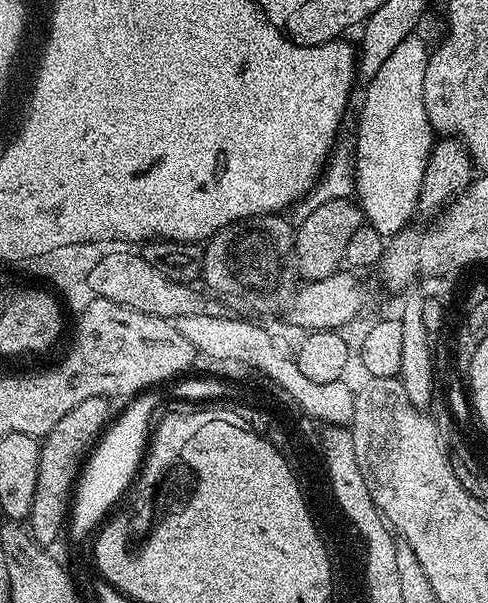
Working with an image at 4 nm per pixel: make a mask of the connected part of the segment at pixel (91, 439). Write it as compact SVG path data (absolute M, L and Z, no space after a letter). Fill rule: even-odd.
M94 396L93 398L85 398L85 402L77 402L77 406L73 406L73 410L69 410L69 414L65 414L65 418L61 418L61 422L57 422L57 426L53 426L53 430L49 430L49 434L42 437L39 446L37 490L33 494L33 506L29 517L31 537L39 545L51 546L51 543L58 538L59 531L62 530L63 532L65 525L68 523L69 505L72 502L76 480L79 479L84 461L91 455L95 445L99 443L100 436L104 433L113 416L113 411L111 412L111 408L107 404L110 403L106 396Z

